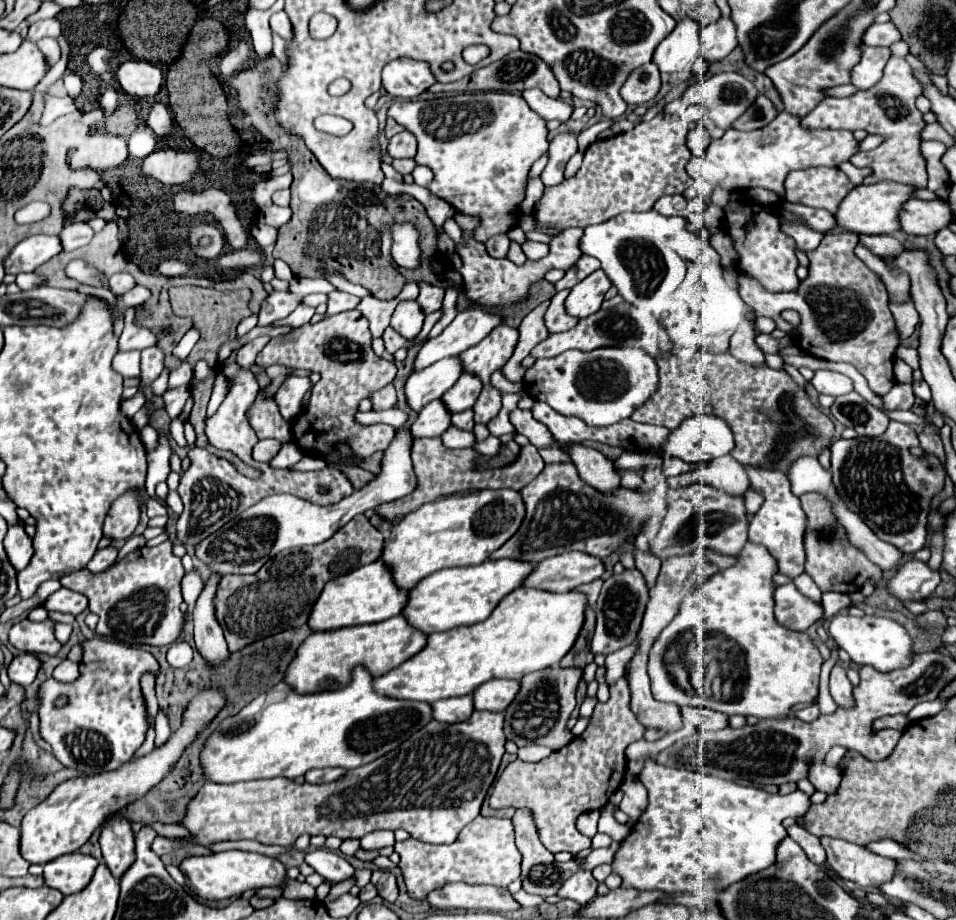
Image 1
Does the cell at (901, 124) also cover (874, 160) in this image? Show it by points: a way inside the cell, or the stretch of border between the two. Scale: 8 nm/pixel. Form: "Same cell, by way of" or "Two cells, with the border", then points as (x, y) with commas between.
Same cell, by way of (882, 158)

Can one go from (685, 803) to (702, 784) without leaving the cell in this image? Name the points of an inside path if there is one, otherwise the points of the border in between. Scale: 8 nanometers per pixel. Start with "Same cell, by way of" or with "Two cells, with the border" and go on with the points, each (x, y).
Same cell, by way of (694, 792)

